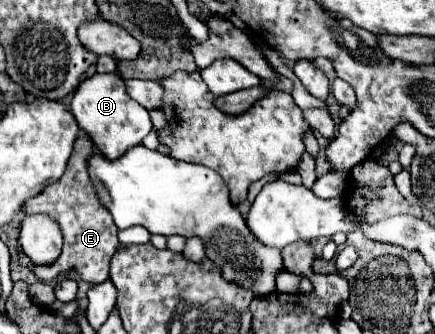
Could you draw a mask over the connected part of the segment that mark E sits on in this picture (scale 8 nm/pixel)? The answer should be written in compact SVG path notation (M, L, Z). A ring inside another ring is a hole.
M80 132L74 142L74 152L68 160L68 166L66 166L66 172L62 174L62 178L56 180L54 184L50 184L46 190L42 190L38 196L26 200L26 204L24 204L26 216L42 212L42 214L52 216L62 228L64 248L62 248L60 258L56 260L56 264L50 267L35 266L33 269L34 273L42 280L55 279L60 273L66 272L70 268L78 270L82 280L92 282L92 284L98 284L108 278L110 258L120 246L118 236L116 236L118 226L114 224L112 216L106 214L106 208L102 208L102 204L98 202L94 186L88 178L86 160L88 160L90 152L92 152L92 142L84 132ZM68 194L74 194L74 196L68 196Z

